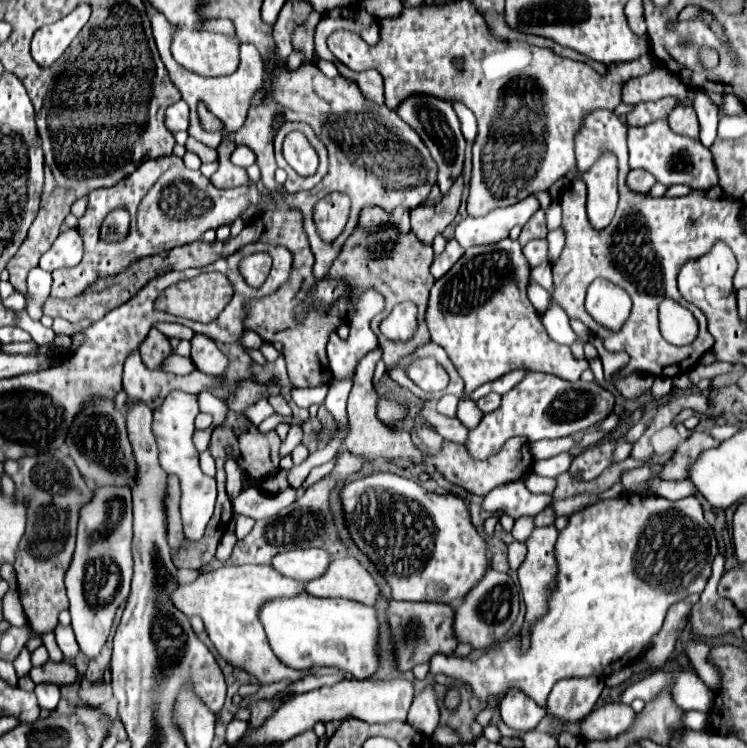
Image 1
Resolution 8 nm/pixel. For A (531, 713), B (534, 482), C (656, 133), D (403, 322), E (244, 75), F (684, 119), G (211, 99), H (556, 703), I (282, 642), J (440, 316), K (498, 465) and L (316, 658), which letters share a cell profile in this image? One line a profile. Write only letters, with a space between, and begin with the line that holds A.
A
B
C
D
E G
F
H
I L
J
K

